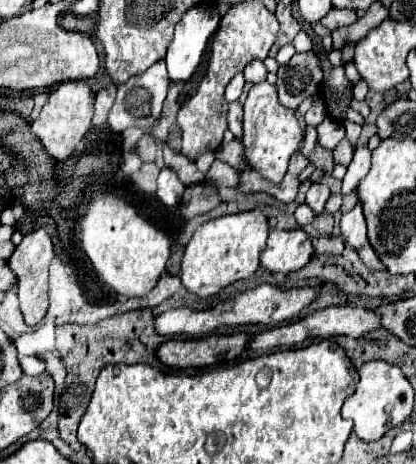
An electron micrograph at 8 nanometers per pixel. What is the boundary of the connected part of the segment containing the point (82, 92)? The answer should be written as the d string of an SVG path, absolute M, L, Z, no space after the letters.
M63 82L55 92L51 92L49 102L43 106L39 118L31 122L31 132L39 136L49 156L55 160L67 160L79 140L85 136L85 132L91 128L91 116L93 116L93 96L85 82Z

